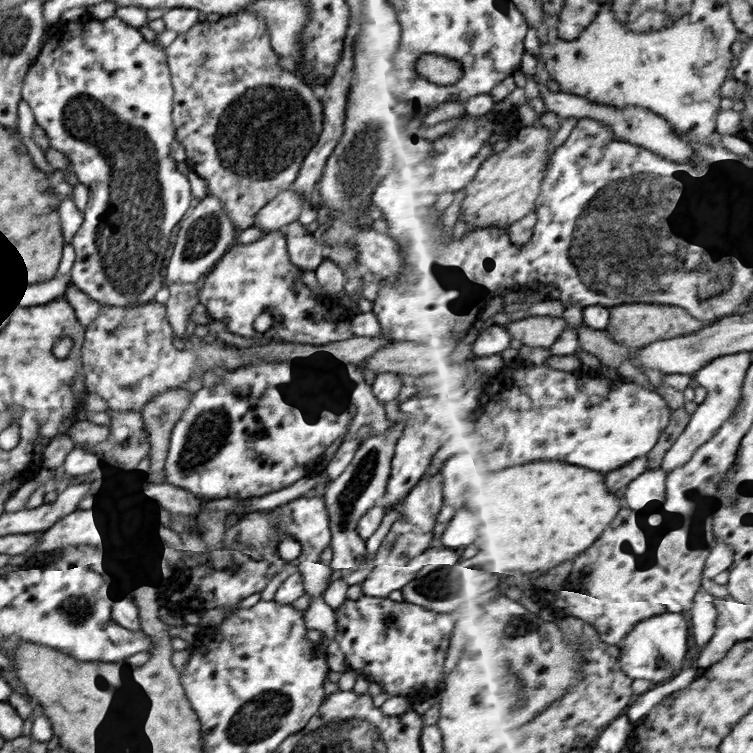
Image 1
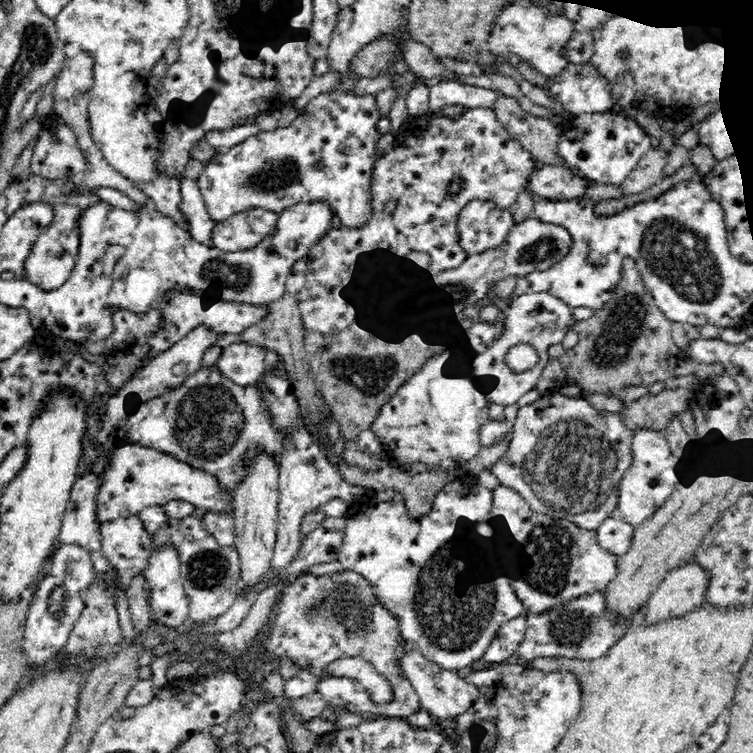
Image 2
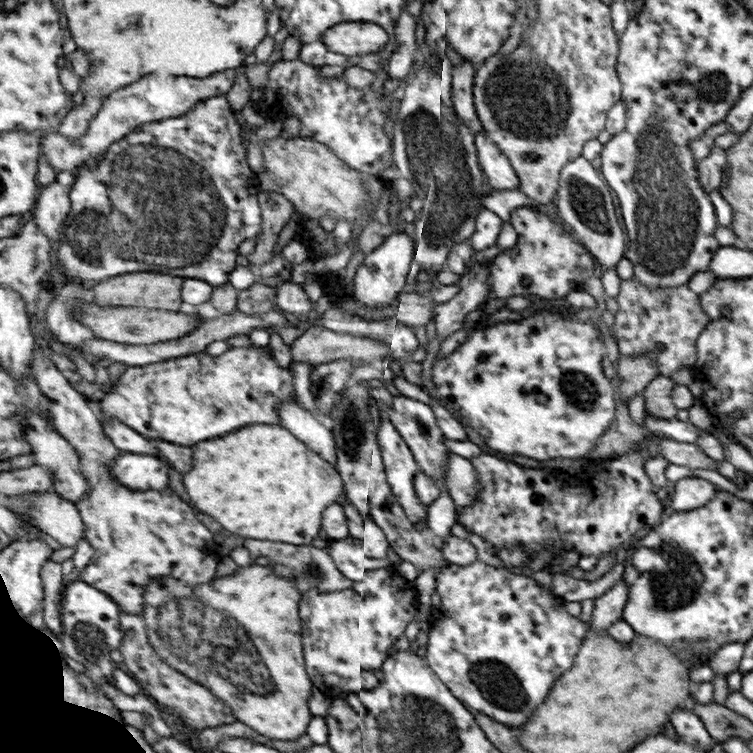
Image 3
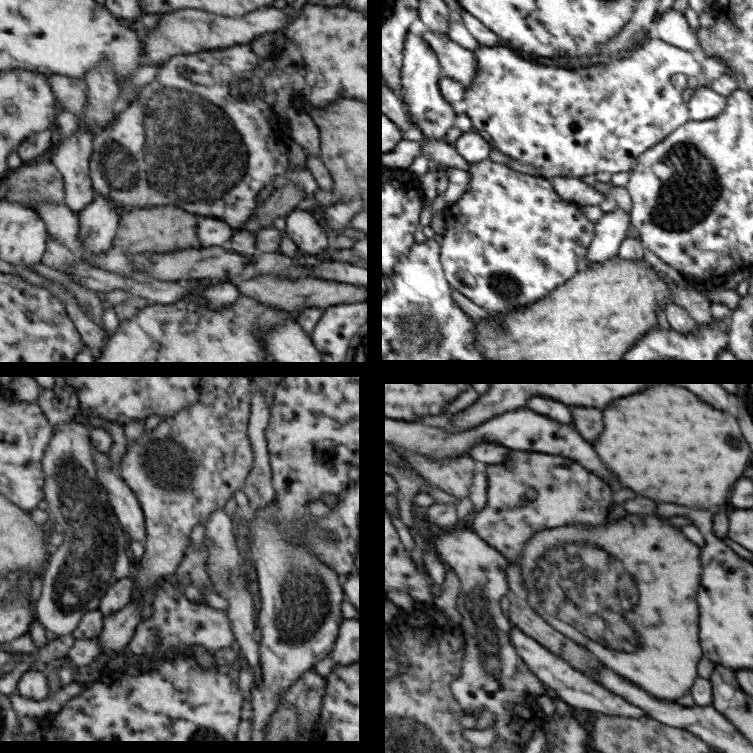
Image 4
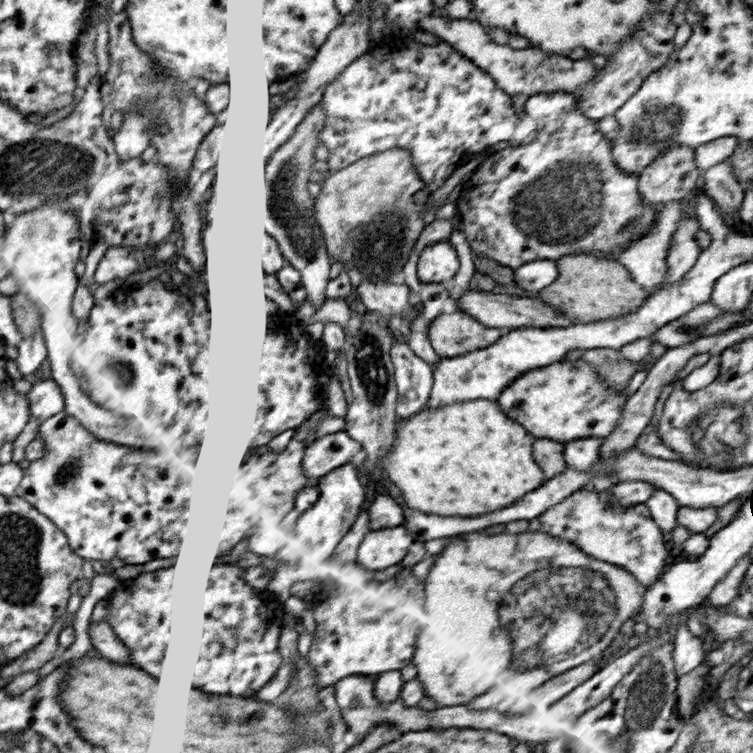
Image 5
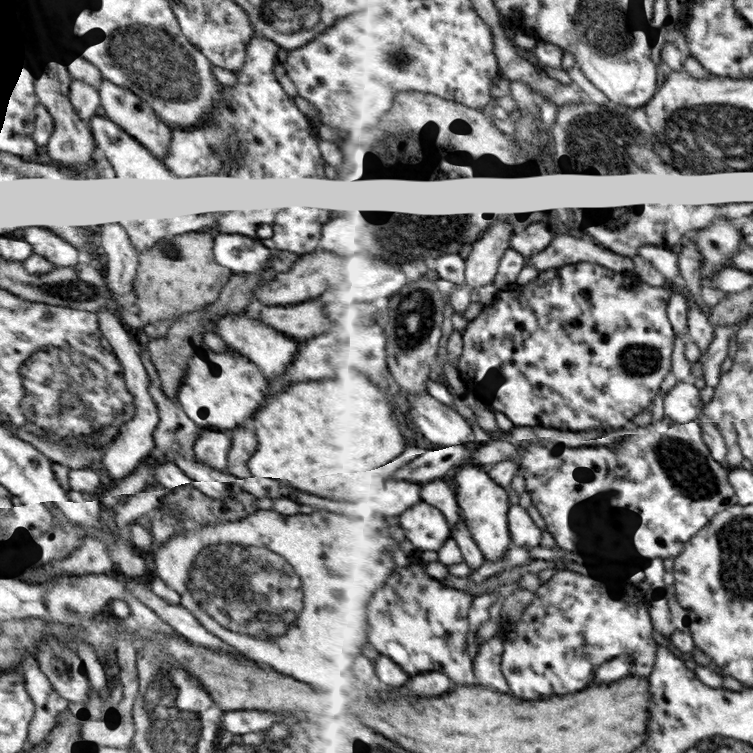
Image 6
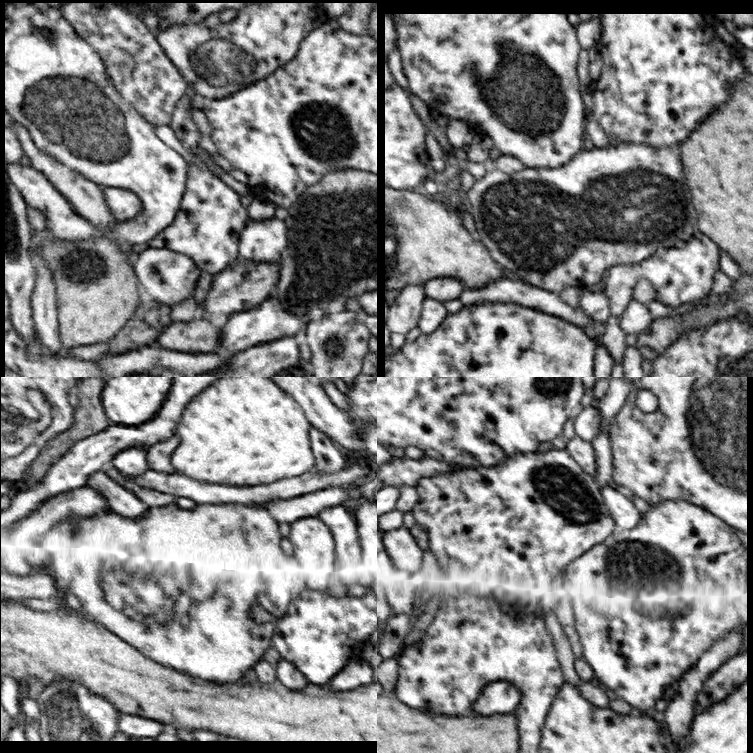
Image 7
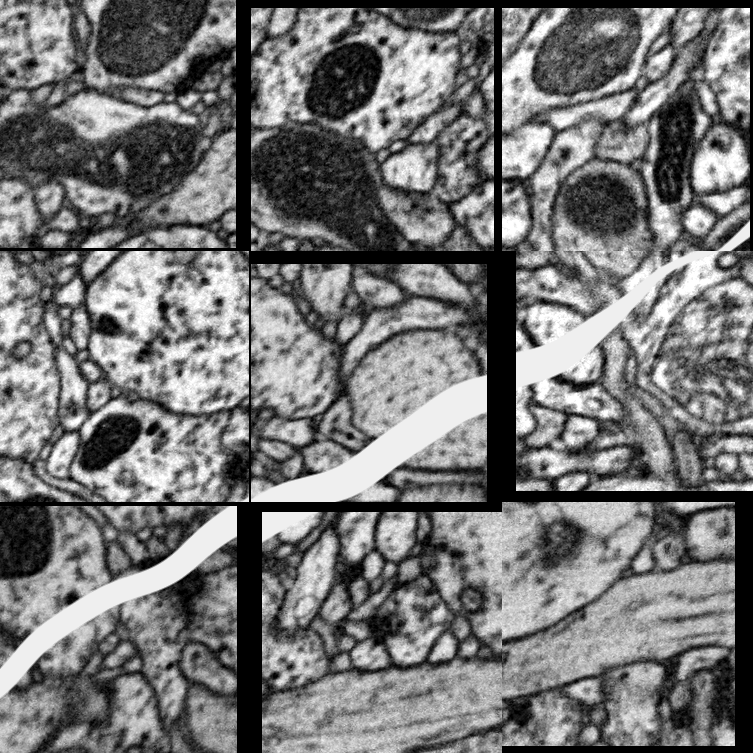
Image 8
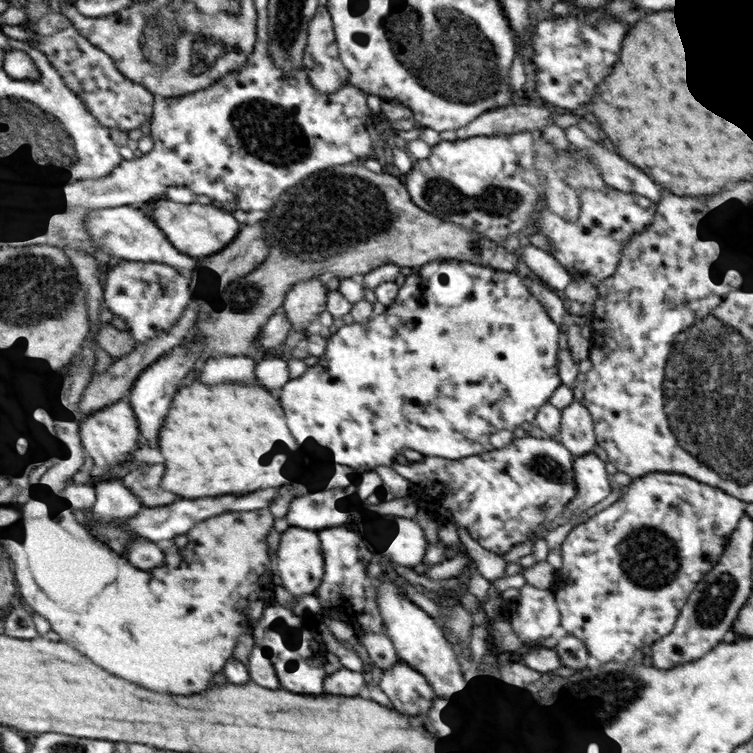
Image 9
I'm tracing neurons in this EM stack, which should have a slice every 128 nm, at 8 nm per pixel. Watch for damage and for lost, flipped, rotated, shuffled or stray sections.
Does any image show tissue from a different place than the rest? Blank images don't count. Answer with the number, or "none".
2

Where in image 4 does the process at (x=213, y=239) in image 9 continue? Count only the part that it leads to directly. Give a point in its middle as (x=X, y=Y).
(x=301, y=228)

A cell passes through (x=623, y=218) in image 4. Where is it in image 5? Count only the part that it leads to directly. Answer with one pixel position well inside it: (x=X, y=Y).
(x=106, y=642)

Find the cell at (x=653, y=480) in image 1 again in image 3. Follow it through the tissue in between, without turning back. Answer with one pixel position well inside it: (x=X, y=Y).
(x=139, y=471)

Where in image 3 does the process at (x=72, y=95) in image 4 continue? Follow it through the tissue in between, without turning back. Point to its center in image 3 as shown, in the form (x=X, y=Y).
(x=154, y=98)

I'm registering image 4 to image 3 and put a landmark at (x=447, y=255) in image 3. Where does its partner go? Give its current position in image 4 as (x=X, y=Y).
(x=79, y=613)

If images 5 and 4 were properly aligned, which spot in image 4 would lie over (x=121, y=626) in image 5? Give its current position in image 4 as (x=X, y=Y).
(x=575, y=241)

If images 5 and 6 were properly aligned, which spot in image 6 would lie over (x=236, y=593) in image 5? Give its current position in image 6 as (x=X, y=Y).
(x=548, y=592)

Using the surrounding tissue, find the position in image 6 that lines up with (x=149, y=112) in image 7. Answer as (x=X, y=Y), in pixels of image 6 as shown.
(x=228, y=60)

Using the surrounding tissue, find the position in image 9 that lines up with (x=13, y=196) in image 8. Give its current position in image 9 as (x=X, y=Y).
(x=607, y=219)

